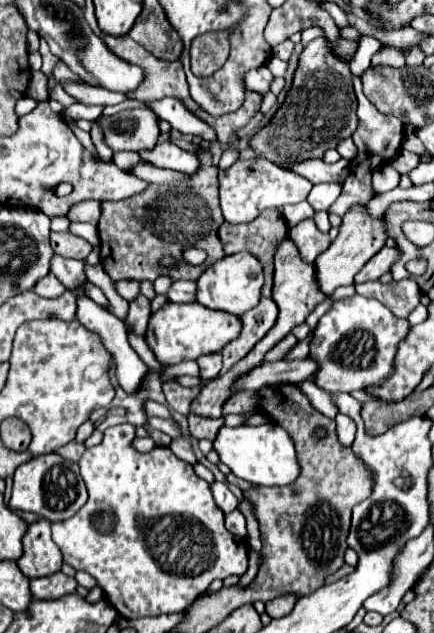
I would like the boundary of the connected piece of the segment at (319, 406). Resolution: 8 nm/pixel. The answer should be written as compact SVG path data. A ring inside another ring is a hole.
M312 380L300 382L300 384L298 384L298 388L300 388L308 398L310 398L312 406L316 406L316 410L318 410L318 412L322 412L324 416L334 418L334 416L338 414L338 408L336 408L336 404L332 402L330 394L324 390L320 390Z

